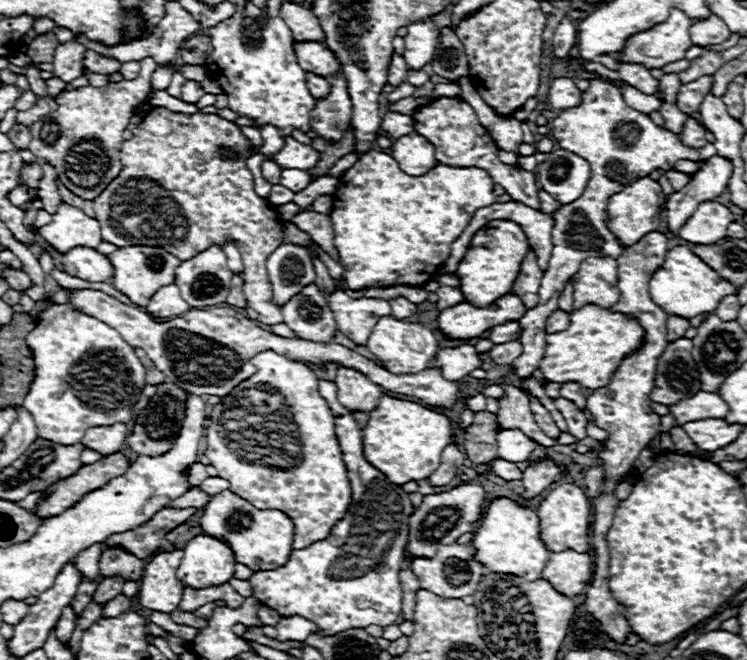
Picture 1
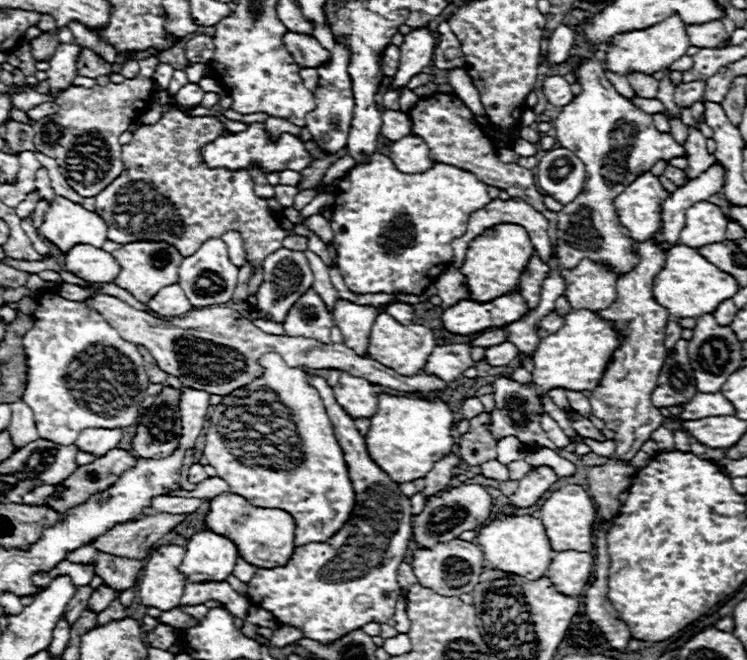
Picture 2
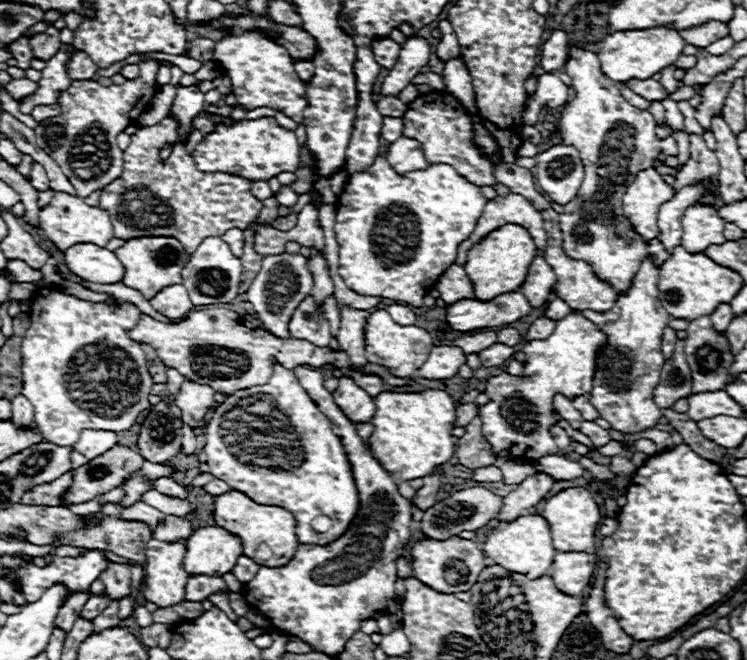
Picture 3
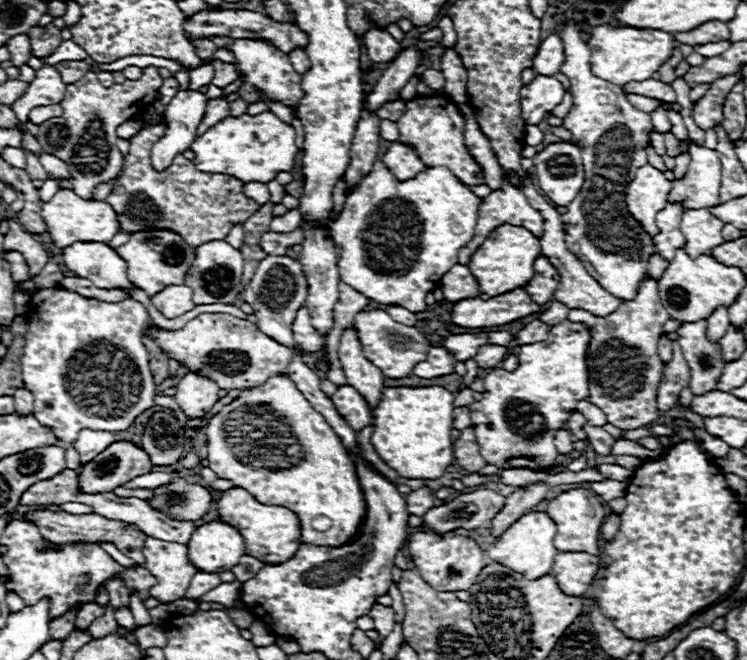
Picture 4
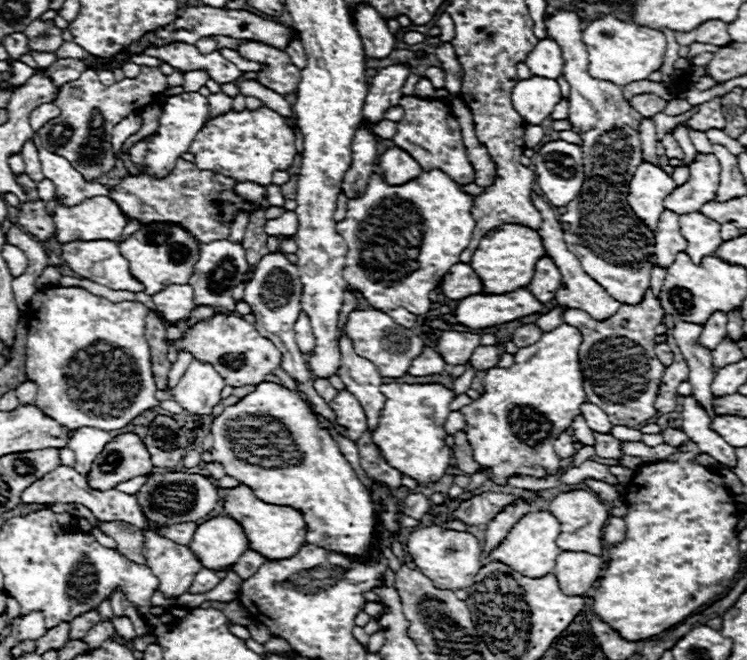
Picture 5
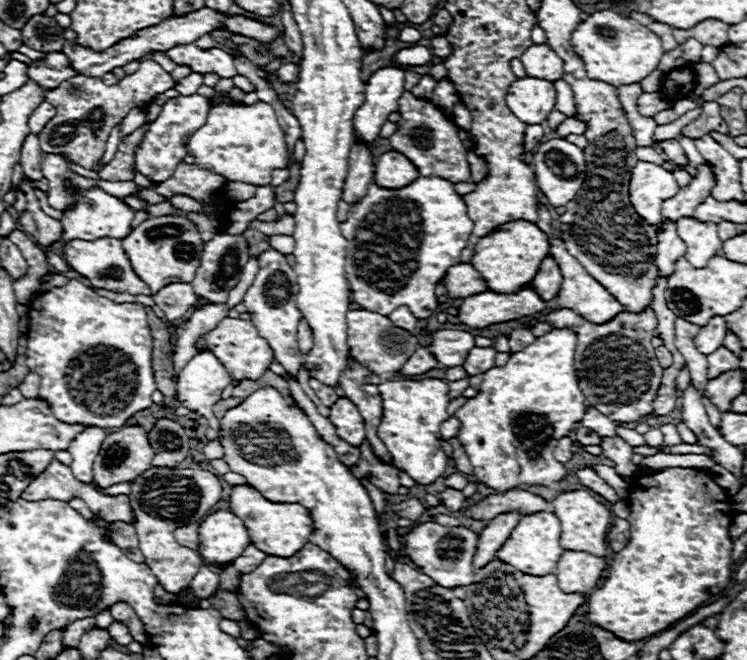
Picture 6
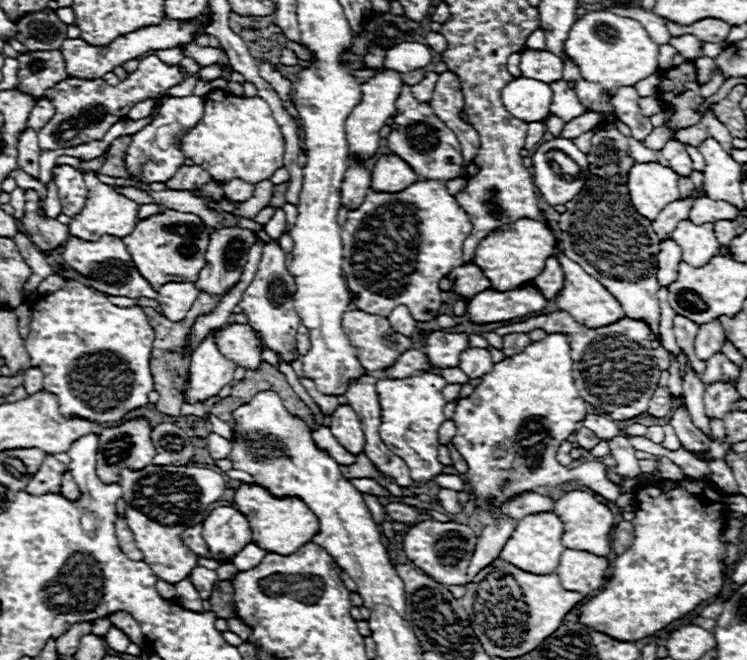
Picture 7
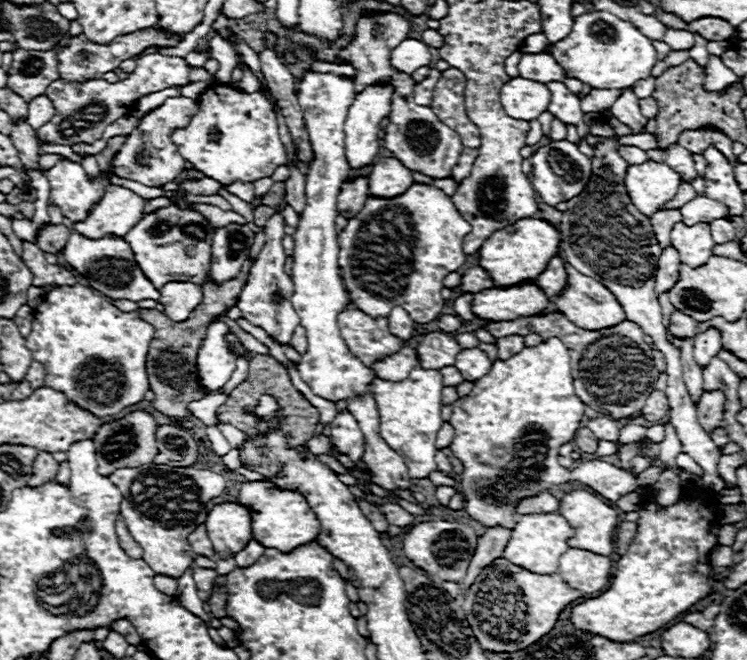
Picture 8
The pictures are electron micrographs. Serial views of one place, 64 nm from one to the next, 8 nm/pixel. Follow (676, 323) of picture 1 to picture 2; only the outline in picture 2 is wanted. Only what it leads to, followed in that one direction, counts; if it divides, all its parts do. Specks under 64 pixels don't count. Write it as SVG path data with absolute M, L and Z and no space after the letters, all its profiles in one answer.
M668 322L668 326L666 326L666 338L664 338L666 350L670 350L680 340L680 334L682 334L682 328L676 322Z

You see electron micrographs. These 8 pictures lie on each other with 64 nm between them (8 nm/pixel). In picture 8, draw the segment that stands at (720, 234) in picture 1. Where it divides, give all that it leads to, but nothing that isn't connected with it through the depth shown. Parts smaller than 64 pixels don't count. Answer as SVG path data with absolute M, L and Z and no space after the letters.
M678 222L672 232L670 232L670 242L680 254L680 262L698 268L708 262L712 256L714 240L710 236L710 226L708 224L696 224L696 226L684 226Z

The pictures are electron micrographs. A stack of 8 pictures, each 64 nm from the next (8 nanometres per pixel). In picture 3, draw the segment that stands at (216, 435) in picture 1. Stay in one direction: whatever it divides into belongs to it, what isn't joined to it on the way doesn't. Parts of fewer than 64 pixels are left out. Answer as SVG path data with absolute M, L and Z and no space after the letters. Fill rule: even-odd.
M274 366L274 374L270 376L268 384L264 386L252 386L252 388L244 388L234 392L232 396L228 396L220 408L214 412L212 420L206 426L206 448L204 448L206 456L208 456L208 466L210 472L228 482L232 486L232 490L240 490L246 496L250 496L254 502L258 504L268 504L268 506L282 506L286 510L290 510L296 518L296 534L298 534L298 542L300 544L328 544L338 540L348 526L352 524L352 520L356 518L358 512L358 488L352 476L352 466L348 462L348 456L340 444L340 438L332 432L332 426L328 422L328 418L318 410L318 406L310 400L310 396L306 394L306 390L302 390L302 386L298 384L296 376L292 374L292 370L286 370L282 366ZM248 400L256 400L256 402L274 402L270 404L270 408L266 408L264 412L270 418L280 418L280 420L242 420L242 408L244 404L248 404ZM238 412L238 416L234 416L234 420L238 422L236 428L230 428L230 414ZM314 516L330 516L332 518L332 528L324 534L316 532L310 522Z

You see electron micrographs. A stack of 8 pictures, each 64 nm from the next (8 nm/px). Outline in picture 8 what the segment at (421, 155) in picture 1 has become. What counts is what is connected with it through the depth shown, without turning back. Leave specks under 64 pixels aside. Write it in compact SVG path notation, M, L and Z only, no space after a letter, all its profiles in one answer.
M382 158L372 166L372 172L368 174L368 188L370 196L374 198L396 198L398 194L404 194L412 184L414 180L410 170L396 158Z

